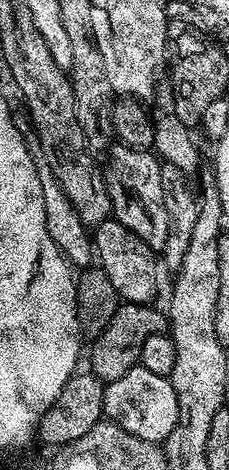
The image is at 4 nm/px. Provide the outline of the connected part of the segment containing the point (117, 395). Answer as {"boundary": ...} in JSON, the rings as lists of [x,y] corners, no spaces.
{"boundary":[[[137,364],[129,368],[125,376],[117,376],[117,380],[104,385],[103,412],[110,421],[125,428],[125,432],[141,440],[163,444],[177,424],[177,392],[173,392],[170,378],[157,376],[149,372],[149,368]]]}

